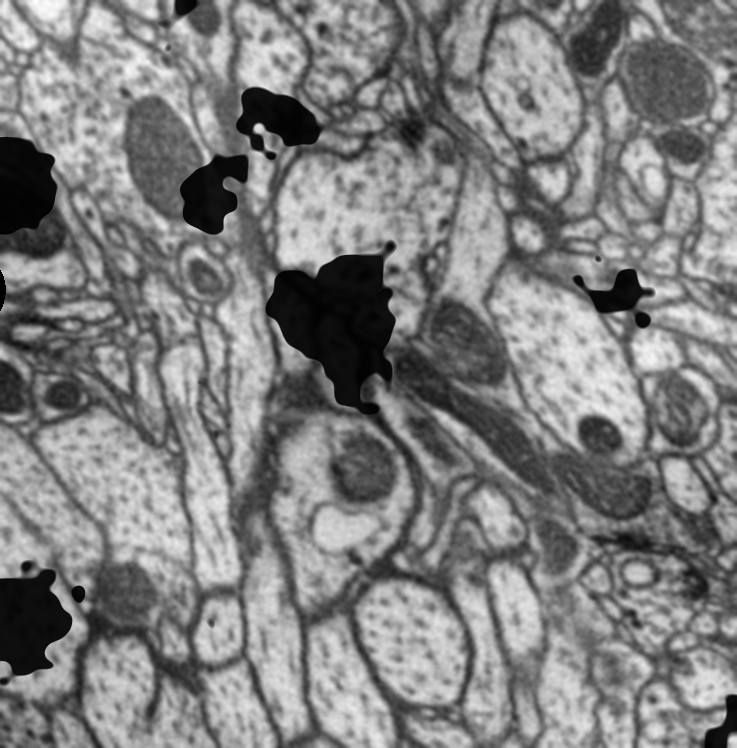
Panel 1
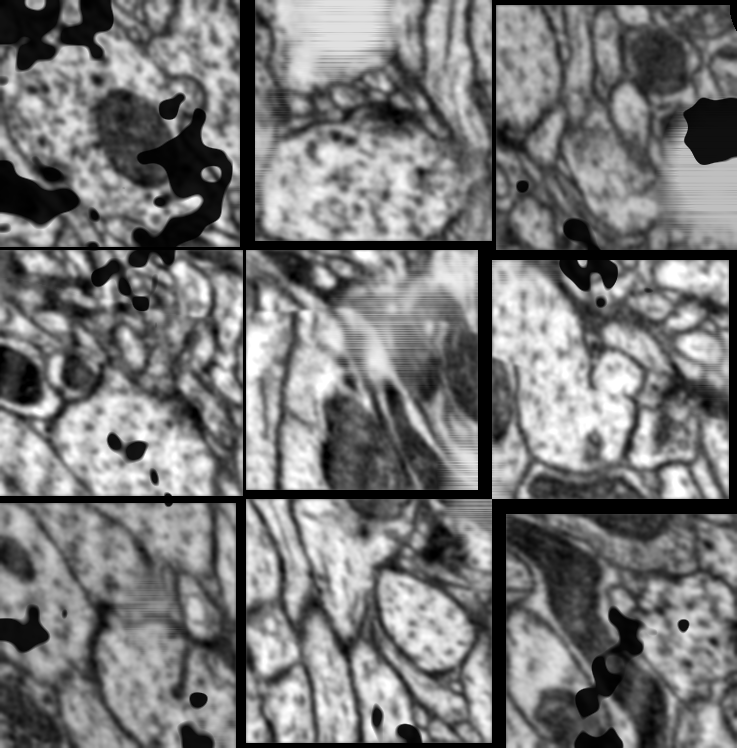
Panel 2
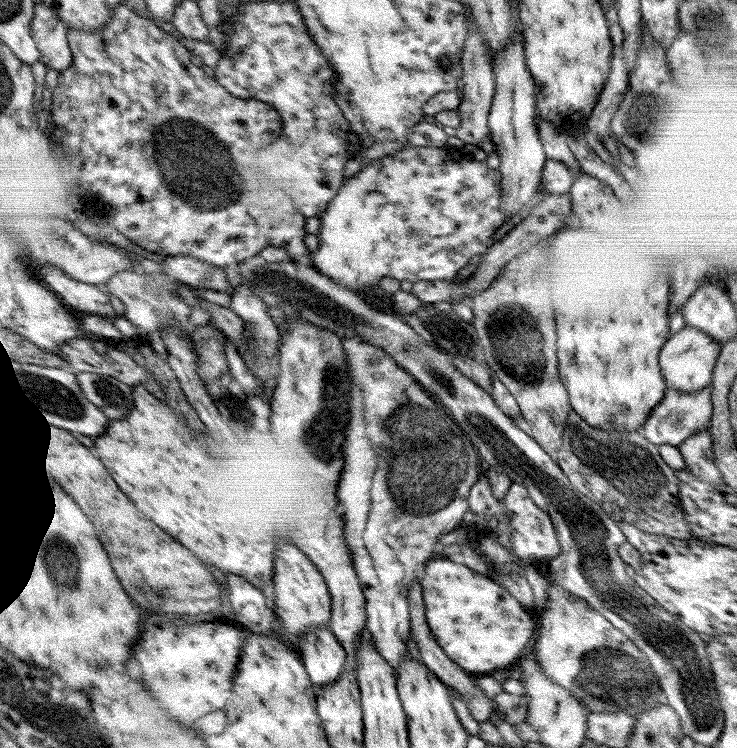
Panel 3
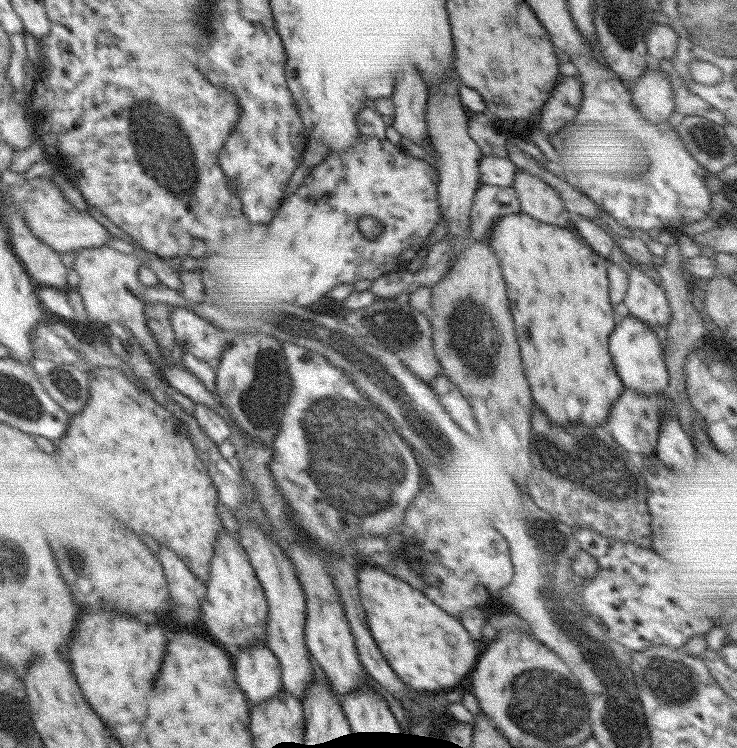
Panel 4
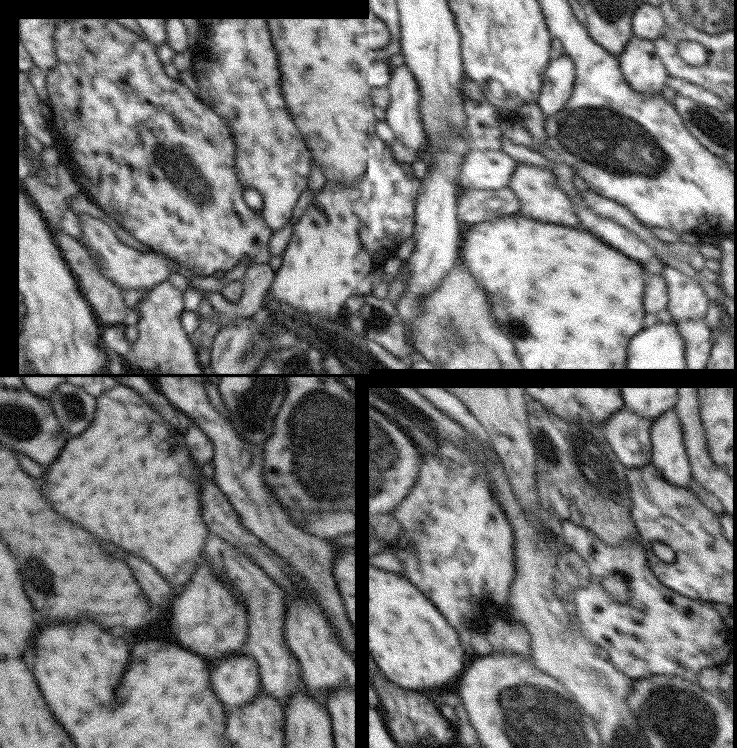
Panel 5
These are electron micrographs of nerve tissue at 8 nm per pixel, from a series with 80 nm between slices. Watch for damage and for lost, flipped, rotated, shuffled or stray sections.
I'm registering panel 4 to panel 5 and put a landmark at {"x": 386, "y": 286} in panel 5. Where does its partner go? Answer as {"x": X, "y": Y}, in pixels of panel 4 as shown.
{"x": 408, "y": 286}

